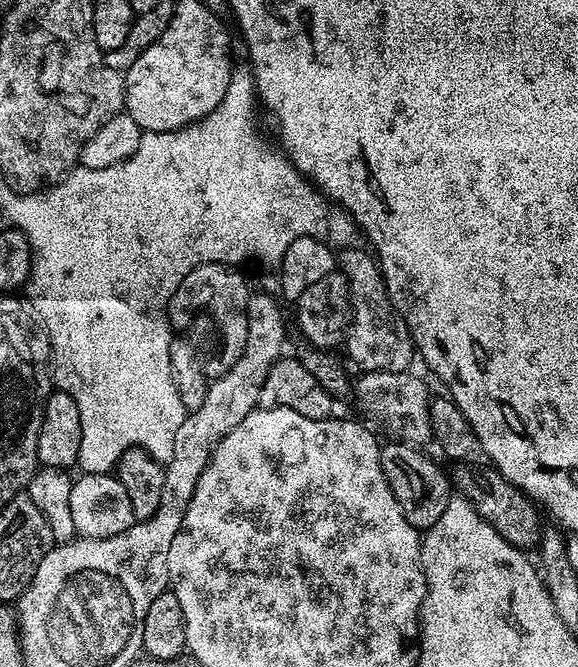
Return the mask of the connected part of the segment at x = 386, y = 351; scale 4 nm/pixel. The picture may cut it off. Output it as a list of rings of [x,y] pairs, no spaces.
[[[348,248],[338,256],[338,268],[348,277],[350,323],[346,329],[348,356],[364,372],[407,372],[413,367],[414,336],[400,321],[401,313],[390,302],[384,275],[371,251]]]

